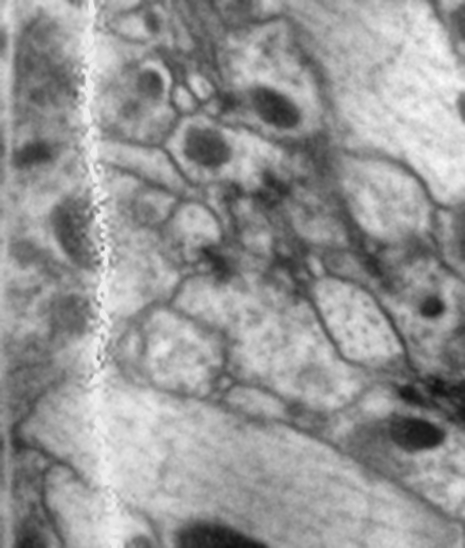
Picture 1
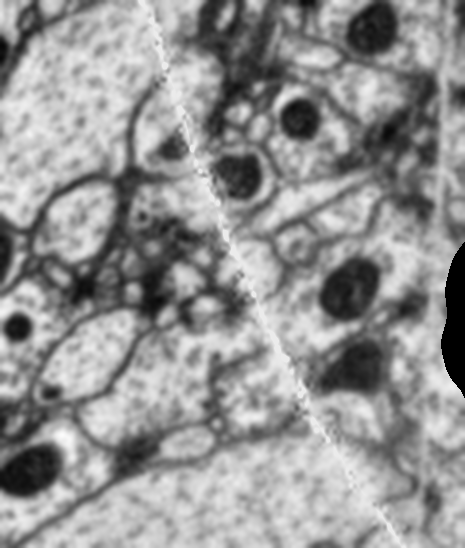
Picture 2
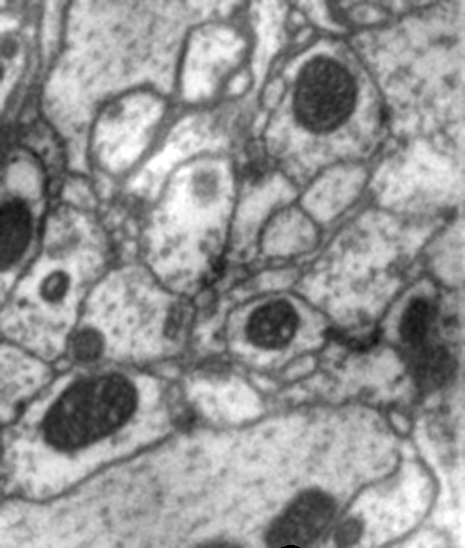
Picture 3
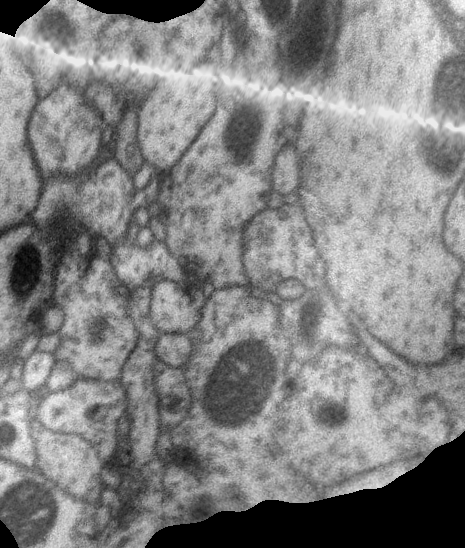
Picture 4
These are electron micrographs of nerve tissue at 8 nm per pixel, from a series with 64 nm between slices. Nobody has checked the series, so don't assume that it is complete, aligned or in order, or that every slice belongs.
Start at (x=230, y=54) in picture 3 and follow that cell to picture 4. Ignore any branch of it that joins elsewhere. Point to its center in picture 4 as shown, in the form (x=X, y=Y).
(x=11, y=281)

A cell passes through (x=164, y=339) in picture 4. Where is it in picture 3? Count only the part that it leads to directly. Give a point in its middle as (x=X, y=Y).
(x=339, y=186)

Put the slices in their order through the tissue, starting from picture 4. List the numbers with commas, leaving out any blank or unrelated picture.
4, 1, 2, 3

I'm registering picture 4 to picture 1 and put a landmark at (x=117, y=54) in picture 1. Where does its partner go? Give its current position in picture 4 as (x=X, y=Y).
(x=56, y=454)

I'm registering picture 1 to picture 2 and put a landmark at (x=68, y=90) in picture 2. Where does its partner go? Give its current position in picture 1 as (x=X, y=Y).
(x=385, y=56)

